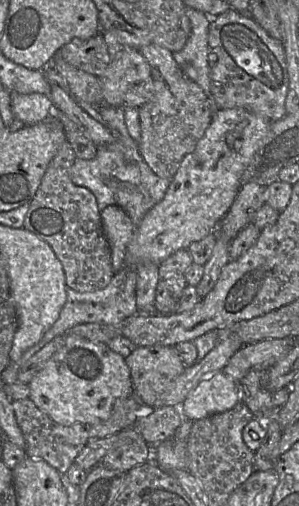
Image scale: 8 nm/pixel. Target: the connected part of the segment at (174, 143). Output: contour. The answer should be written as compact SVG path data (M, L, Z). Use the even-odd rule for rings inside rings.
M150 44L141 47L139 52L150 65L155 96L138 108L141 127L138 149L156 175L172 179L183 158L195 150L210 125L210 106L201 87L184 74L168 49Z

